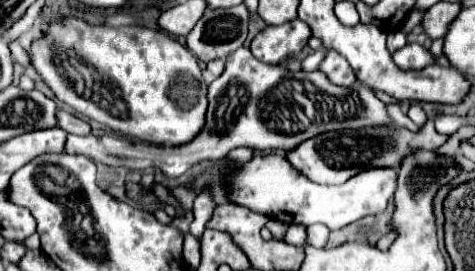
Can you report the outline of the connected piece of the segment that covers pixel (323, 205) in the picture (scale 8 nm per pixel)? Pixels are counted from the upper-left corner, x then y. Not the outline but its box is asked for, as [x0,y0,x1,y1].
[228,153,398,229]

